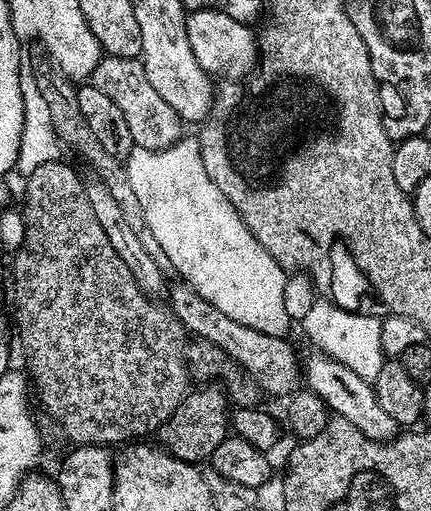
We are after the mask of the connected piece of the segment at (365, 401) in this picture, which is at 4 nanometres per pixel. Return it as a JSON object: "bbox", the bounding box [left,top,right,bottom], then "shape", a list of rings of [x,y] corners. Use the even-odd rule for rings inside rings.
{"bbox":[303,351,399,441],"shape":[[[313,351],[310,354],[303,361],[304,384],[312,393],[319,394],[336,416],[347,419],[359,431],[363,431],[363,435],[376,441],[392,440],[398,434],[399,426],[380,406],[370,382],[359,378],[351,367],[343,367],[343,363],[331,360],[326,353]]]}

